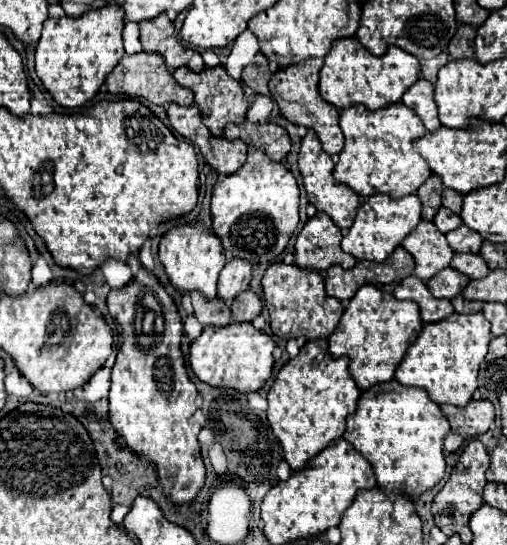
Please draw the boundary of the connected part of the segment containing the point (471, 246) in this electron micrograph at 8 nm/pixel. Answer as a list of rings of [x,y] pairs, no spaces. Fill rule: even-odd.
[[[461,225],[459,229],[447,233],[447,241],[455,253],[479,253],[479,247],[483,243],[481,235],[467,225]]]

